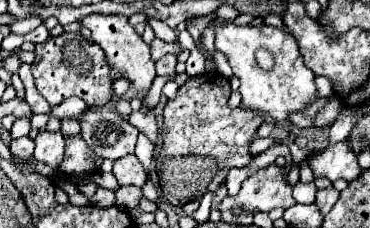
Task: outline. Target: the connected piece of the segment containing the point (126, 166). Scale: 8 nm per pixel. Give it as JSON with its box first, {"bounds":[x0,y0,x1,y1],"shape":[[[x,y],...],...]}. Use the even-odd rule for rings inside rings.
{"bounds":[112,154,148,188],"shape":[[[130,154],[130,156],[124,156],[124,158],[116,160],[112,174],[116,176],[120,186],[132,184],[132,186],[142,188],[146,184],[146,180],[148,180],[148,174],[146,174],[144,166],[140,164],[140,160],[136,158],[136,154]]]}

